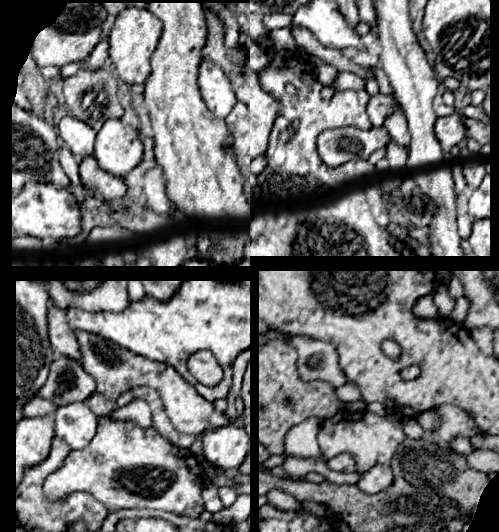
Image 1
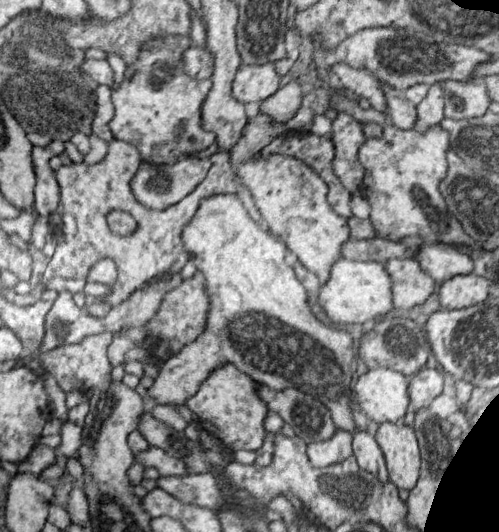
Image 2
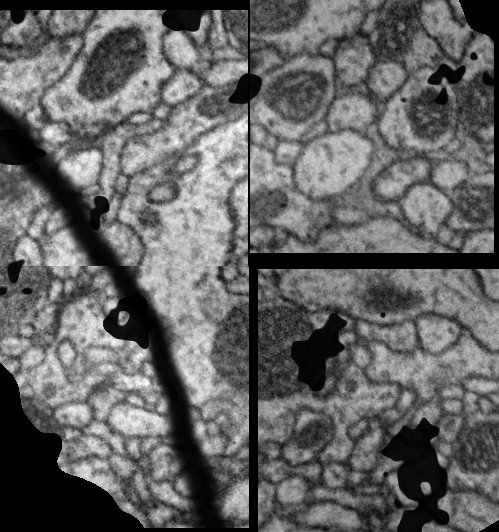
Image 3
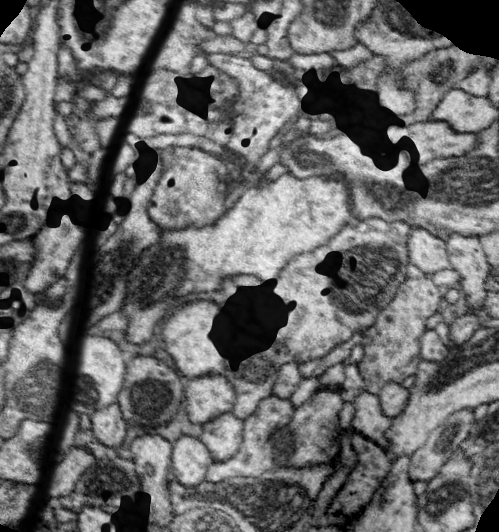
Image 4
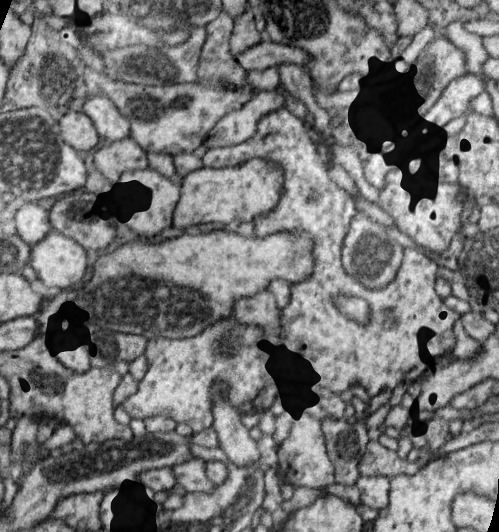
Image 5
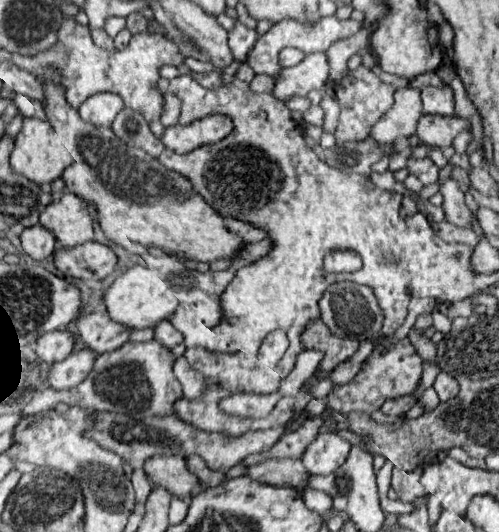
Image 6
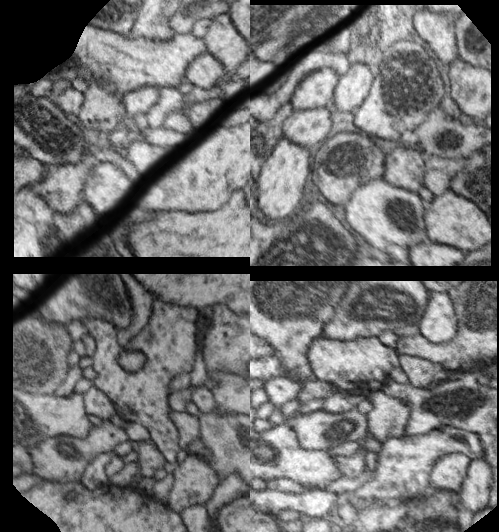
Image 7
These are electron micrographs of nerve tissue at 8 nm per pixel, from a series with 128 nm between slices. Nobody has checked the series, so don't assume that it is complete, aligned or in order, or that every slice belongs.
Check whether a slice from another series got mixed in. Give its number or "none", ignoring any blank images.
none

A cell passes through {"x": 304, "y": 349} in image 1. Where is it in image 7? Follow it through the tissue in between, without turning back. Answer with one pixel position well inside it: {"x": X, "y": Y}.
{"x": 140, "y": 302}

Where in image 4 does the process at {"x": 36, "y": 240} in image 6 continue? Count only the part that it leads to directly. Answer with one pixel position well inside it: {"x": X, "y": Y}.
{"x": 109, "y": 428}

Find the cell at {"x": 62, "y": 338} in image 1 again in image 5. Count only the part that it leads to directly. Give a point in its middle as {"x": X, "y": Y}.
{"x": 266, "y": 54}

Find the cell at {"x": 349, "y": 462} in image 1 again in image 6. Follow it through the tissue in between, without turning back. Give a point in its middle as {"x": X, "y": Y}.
{"x": 399, "y": 407}

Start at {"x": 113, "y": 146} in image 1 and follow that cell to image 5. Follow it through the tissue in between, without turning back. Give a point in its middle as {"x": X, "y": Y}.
{"x": 59, "y": 260}

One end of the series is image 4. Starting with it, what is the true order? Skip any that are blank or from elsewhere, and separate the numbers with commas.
4, 7, 2, 5, 6, 3, 1

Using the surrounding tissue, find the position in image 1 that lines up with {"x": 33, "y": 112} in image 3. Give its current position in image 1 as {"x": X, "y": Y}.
{"x": 197, "y": 522}

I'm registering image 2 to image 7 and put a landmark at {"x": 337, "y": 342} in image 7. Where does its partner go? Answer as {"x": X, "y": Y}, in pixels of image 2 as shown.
{"x": 236, "y": 388}

